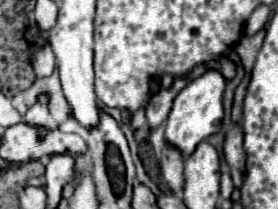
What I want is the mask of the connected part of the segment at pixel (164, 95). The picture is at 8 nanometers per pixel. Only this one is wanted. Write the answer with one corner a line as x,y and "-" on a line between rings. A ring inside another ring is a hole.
199,65
195,67
186,78
185,76
175,78
173,84
171,84
171,88
161,88
157,94
153,94
153,96
149,98
145,110
147,110
147,120
149,120
151,128
159,126
159,124
169,116
171,106
173,106
173,100
175,100
175,96
181,92
181,88
185,88
191,80
201,76
201,74
204,74
208,69
207,67

